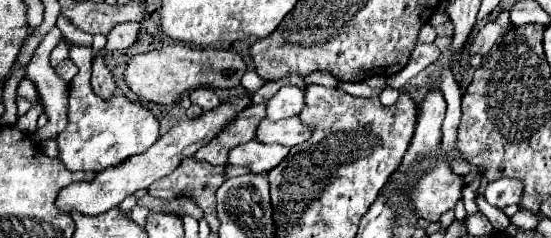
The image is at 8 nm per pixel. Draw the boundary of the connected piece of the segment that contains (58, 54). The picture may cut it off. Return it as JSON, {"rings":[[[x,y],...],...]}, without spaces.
{"rings":[[[62,40],[54,50],[52,50],[52,54],[50,54],[50,64],[52,64],[52,68],[56,68],[56,64],[60,62],[60,60],[64,60],[64,58],[68,58],[68,54],[70,54],[70,42],[68,40]]]}

